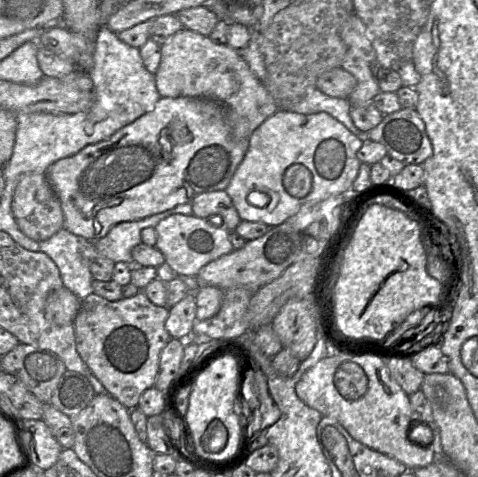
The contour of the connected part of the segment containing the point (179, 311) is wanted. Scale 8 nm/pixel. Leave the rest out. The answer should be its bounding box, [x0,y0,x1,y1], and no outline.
[165,293,196,339]

